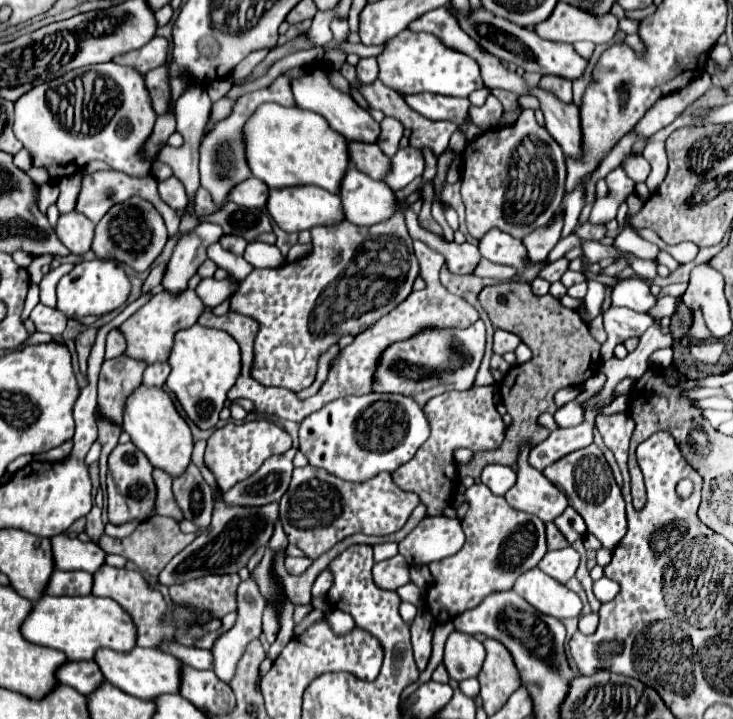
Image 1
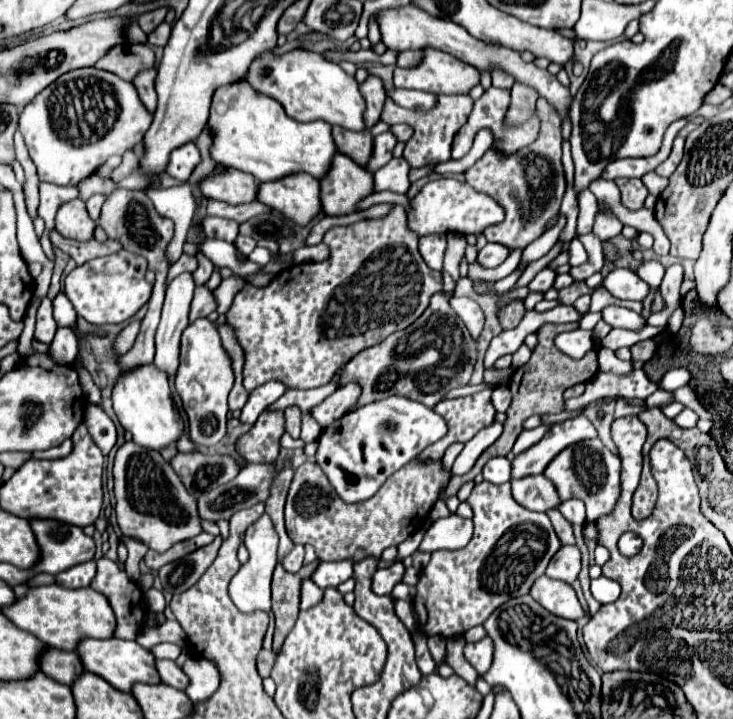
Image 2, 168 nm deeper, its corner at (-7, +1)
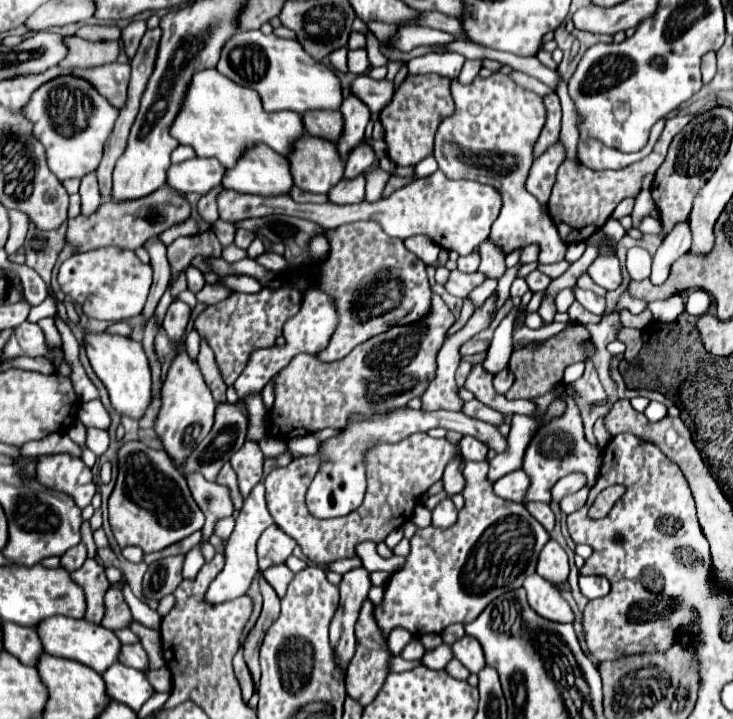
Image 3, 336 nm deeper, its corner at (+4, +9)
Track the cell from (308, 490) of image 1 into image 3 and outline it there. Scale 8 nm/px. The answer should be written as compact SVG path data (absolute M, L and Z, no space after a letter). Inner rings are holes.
M414 434L398 444L380 444L366 454L368 490L360 508L344 518L312 518L306 508L306 492L314 474L318 472L318 456L294 458L284 468L274 468L266 478L266 502L274 524L292 536L306 558L314 564L328 564L342 558L354 558L360 542L384 542L384 538L406 524L414 516L414 508L422 494L442 478L444 466L454 456L454 444L446 438L436 440L428 434Z

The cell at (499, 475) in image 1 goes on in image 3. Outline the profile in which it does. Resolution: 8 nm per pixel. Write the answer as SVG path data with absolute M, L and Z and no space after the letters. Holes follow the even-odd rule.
M472 436L462 438L462 456L466 462L484 462L488 460L486 454L488 454L488 448L480 440Z

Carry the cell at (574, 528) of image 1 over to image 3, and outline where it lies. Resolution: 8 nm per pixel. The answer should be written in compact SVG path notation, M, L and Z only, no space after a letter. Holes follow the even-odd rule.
M570 474L570 476L562 478L562 480L558 480L554 484L554 488L552 488L552 502L560 502L564 496L578 492L584 486L584 480L586 478L582 474Z

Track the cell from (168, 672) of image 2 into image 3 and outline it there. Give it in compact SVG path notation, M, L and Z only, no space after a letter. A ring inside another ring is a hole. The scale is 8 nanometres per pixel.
M130 644L130 646L124 646L122 652L120 652L120 662L124 666L130 666L130 668L136 668L140 672L148 670L148 654L142 650L140 644Z

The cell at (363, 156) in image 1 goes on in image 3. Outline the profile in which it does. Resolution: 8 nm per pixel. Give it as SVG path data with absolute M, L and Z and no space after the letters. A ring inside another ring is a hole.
M312 110L302 116L304 126L310 136L318 136L330 142L338 142L340 134L344 132L344 118L340 112L326 112L326 110Z

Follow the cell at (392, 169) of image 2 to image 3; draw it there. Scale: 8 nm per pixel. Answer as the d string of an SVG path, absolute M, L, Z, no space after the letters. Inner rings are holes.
M364 174L352 178L352 180L344 178L328 192L328 198L334 204L356 204L356 202L362 202L364 186L366 186L366 176Z

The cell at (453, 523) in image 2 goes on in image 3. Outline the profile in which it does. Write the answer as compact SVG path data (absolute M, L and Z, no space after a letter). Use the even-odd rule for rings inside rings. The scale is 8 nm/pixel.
M450 498L442 500L434 512L432 512L432 526L440 528L440 530L446 530L448 526L454 526L456 524L456 518L458 518L458 510L456 506L452 504Z

